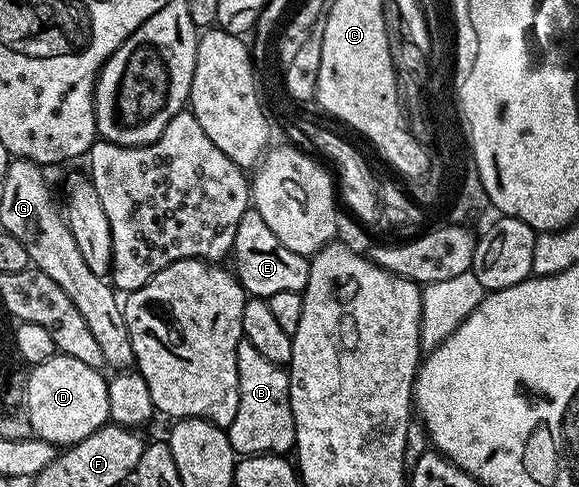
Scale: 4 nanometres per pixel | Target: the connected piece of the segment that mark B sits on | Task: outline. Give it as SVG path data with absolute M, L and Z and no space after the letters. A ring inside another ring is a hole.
M244 338L235 354L239 370L239 410L227 429L229 441L238 457L289 454L294 451L295 422L289 401L289 374L282 365L268 361Z

